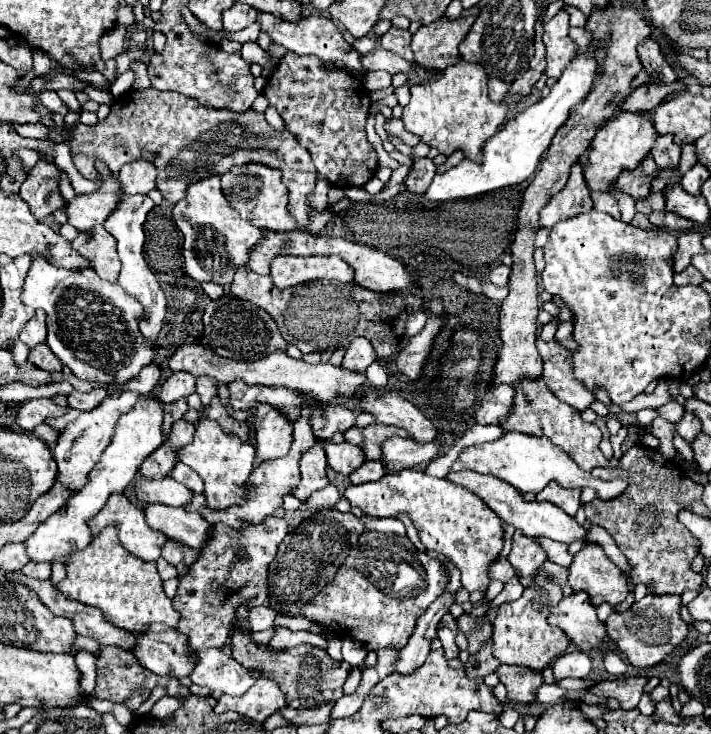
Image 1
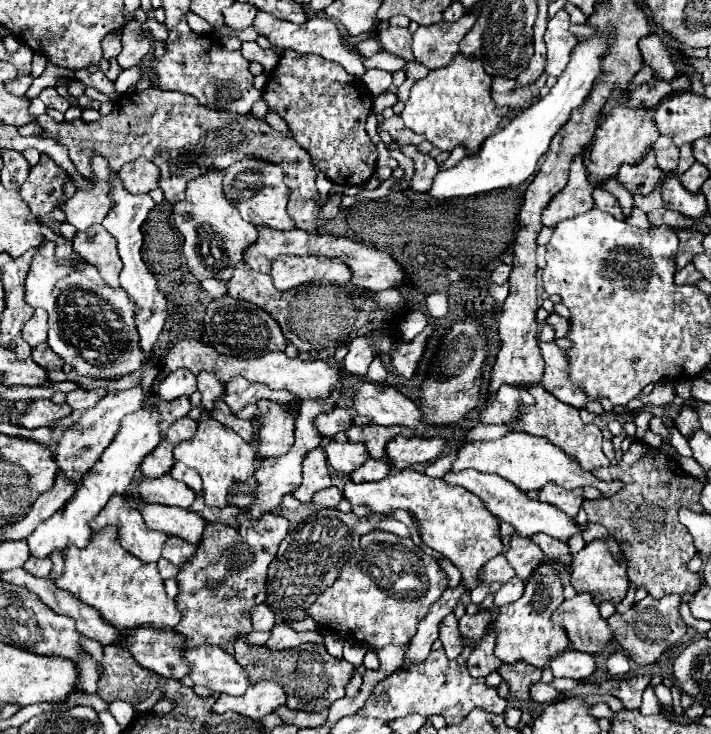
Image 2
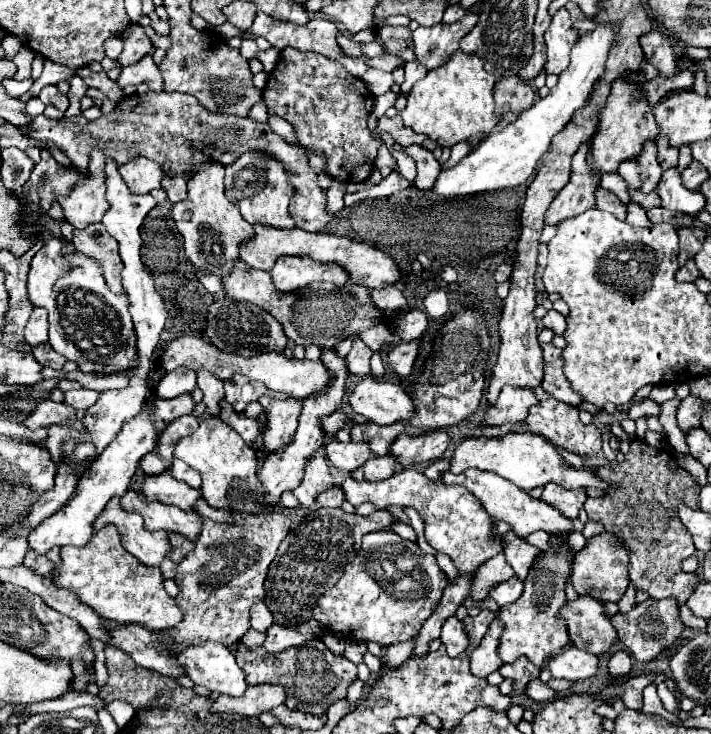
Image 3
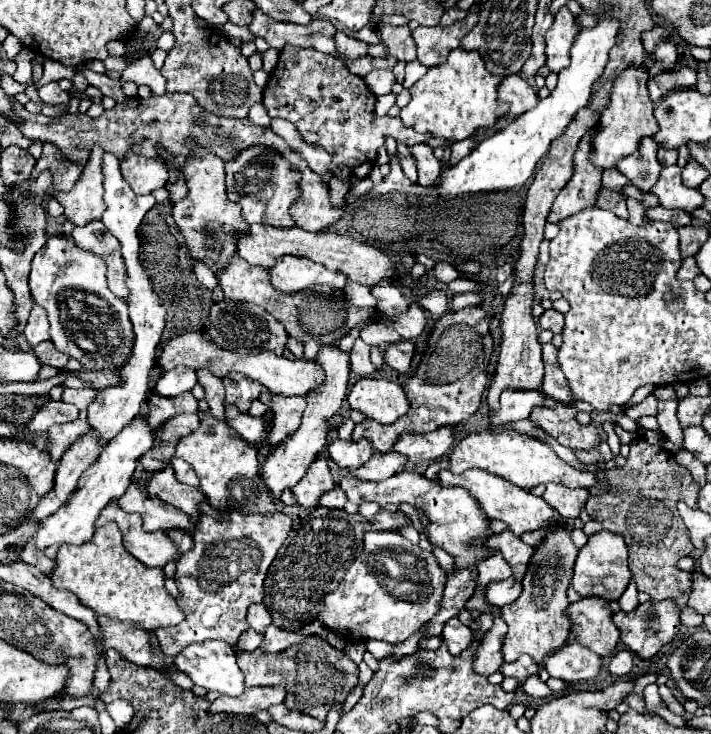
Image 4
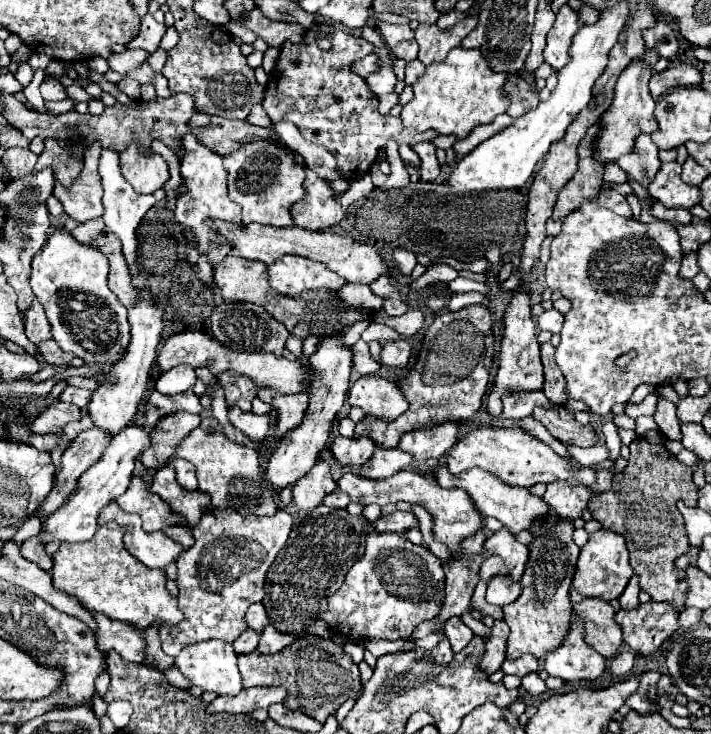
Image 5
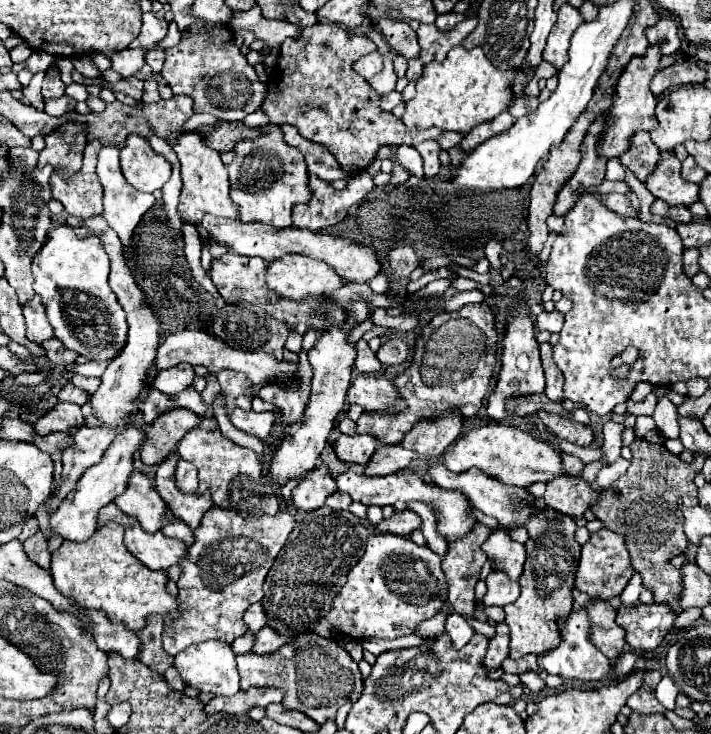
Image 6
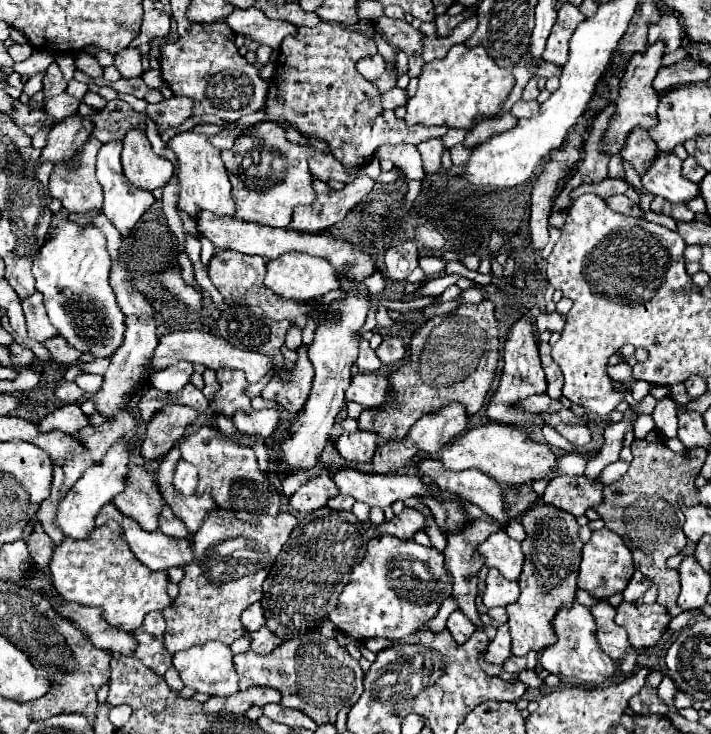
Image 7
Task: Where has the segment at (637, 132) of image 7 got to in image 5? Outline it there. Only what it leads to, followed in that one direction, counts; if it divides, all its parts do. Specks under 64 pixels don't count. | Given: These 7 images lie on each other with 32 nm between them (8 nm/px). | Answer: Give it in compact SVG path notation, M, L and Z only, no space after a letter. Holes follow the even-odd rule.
M650 134L638 136L634 144L634 152L628 152L618 160L620 168L626 170L636 182L642 186L648 186L650 180L656 176L660 168L660 158L658 158L658 148L650 140Z

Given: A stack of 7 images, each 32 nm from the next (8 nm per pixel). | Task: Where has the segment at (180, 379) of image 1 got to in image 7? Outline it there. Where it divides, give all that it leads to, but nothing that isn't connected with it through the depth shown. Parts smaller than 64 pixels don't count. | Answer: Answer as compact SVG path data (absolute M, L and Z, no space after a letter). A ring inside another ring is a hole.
M180 360L178 364L172 364L170 368L162 368L154 372L152 376L152 386L160 392L178 392L184 388L184 384L190 382L192 376L192 364L186 364Z

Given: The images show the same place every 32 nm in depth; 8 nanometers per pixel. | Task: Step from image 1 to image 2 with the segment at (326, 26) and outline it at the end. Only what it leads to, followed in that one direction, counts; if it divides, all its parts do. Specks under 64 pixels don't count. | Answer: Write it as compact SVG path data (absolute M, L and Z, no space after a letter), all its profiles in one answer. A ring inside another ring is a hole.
M258 12L258 14L256 14L256 20L254 20L254 28L256 28L256 32L258 32L260 36L266 36L266 38L270 40L270 44L276 46L276 48L282 48L282 50L292 48L292 50L302 52L302 54L318 54L318 56L322 56L322 58L326 58L326 60L334 60L334 62L342 64L344 70L346 70L348 74L356 76L356 78L360 78L360 76L366 72L366 68L364 68L364 64L362 64L364 58L362 58L360 54L348 52L348 50L340 44L340 32L338 32L336 24L334 24L330 18L318 18L318 16L314 16L314 18L306 20L304 24L292 24L292 22L278 20L278 18L274 18L274 16L266 14L266 12Z

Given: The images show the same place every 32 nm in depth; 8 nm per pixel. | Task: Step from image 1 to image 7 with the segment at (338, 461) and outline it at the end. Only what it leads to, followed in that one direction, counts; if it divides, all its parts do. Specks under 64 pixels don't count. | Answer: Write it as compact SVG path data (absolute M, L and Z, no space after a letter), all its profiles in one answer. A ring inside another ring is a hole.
M344 432L338 440L336 440L336 448L342 454L344 460L352 460L352 462L370 462L376 446L378 446L378 436L374 436L374 432Z

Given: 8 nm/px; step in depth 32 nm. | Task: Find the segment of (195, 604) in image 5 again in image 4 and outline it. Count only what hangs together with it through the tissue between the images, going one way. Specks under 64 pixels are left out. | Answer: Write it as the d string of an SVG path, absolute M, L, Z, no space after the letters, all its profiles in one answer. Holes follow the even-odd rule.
M232 510L226 520L200 516L194 530L194 548L180 556L174 578L180 590L176 600L186 618L176 626L155 631L162 652L174 658L182 652L182 648L204 640L224 640L234 646L238 636L248 630L248 606L262 602L264 598L266 572L288 538L290 528L292 518L284 512L262 516Z

